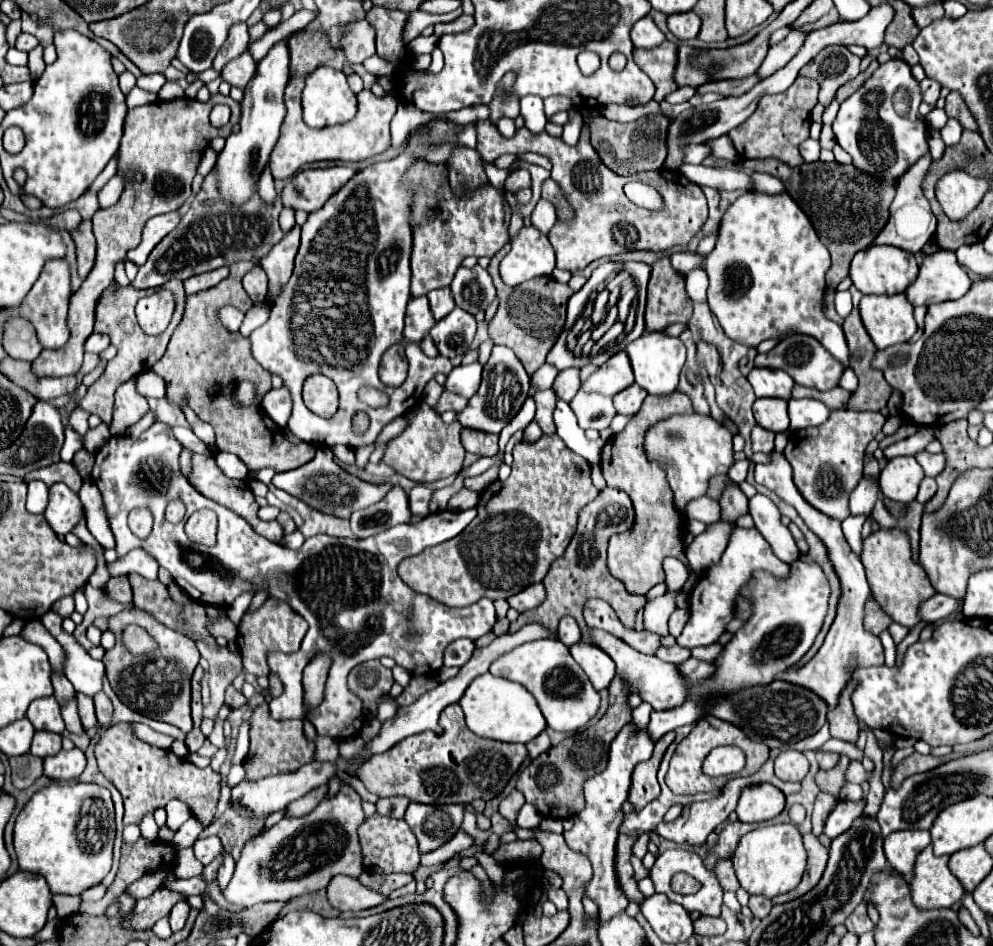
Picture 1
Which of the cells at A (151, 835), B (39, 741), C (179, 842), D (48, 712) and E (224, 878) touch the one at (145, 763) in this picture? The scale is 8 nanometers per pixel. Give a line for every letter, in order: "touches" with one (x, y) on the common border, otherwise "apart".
A: touches (144, 816)
B: apart
C: touches (197, 820)
D: apart
E: apart

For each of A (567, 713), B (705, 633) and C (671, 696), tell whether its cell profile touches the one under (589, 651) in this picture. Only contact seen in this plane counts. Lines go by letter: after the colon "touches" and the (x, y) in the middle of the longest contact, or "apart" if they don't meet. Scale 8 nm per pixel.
A: touches (582, 670)
B: apart
C: touches (605, 654)

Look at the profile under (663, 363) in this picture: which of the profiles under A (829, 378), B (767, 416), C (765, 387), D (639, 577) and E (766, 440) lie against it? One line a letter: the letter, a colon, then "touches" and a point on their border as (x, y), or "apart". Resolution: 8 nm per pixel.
A: apart
B: apart
C: apart
D: touches (662, 394)
E: apart

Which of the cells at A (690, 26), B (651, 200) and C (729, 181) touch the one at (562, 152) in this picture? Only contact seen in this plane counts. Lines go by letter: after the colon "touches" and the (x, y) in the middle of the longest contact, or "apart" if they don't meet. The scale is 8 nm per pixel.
A: apart
B: touches (639, 205)
C: touches (688, 178)

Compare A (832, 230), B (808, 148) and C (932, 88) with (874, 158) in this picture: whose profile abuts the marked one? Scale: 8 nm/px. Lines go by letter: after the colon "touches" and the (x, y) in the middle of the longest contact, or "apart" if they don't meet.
A: touches (873, 174)
B: apart
C: touches (921, 91)

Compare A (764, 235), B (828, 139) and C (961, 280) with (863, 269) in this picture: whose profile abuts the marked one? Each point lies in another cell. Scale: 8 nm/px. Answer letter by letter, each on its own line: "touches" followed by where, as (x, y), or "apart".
A: apart
B: apart
C: touches (914, 279)

